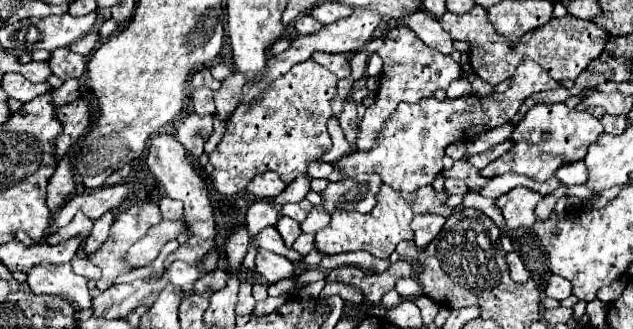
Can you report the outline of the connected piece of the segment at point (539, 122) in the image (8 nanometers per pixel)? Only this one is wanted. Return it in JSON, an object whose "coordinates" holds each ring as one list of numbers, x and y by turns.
{"coordinates":[[535,104,515,126,513,130,513,146,503,156,487,164,481,174,487,178,501,176,505,172,517,172,523,174,535,182,545,182,553,176,553,172,569,162,583,160,587,154,589,144,595,142,595,138,603,132,603,126,599,120,595,120,587,110,569,108,567,104]]}

